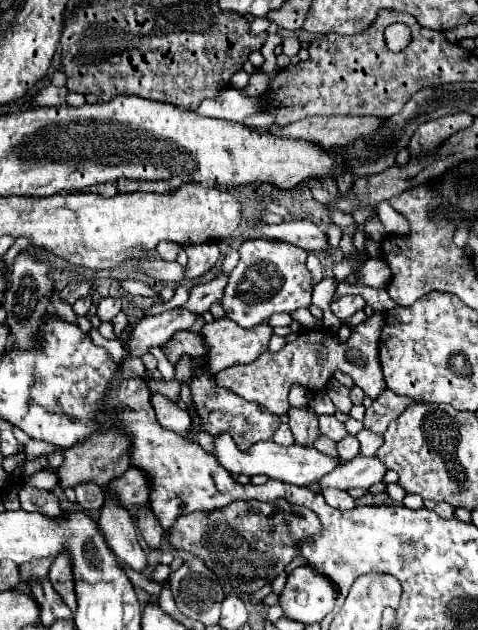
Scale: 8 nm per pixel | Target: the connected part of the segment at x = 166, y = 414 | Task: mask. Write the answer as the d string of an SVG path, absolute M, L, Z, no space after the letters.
M156 394L156 396L152 398L152 406L154 406L154 410L156 410L156 418L158 418L158 424L160 424L162 428L172 430L174 434L182 436L184 440L194 440L192 434L190 434L190 428L192 428L190 416L188 416L186 410L182 410L182 408L178 408L176 404L168 402L168 400L166 400L164 396L160 396L160 394Z

